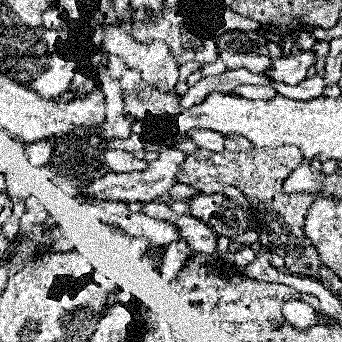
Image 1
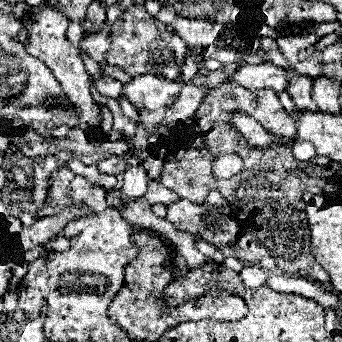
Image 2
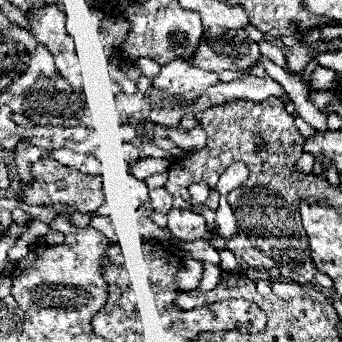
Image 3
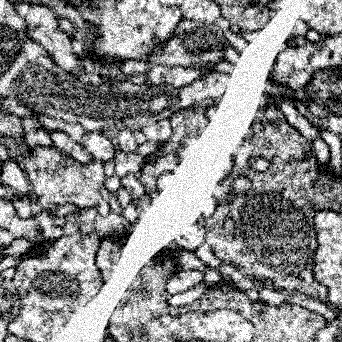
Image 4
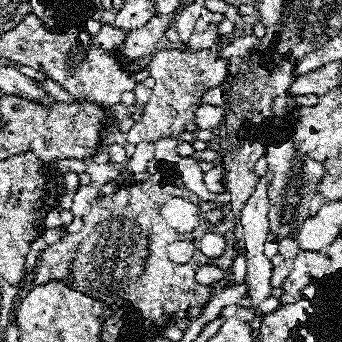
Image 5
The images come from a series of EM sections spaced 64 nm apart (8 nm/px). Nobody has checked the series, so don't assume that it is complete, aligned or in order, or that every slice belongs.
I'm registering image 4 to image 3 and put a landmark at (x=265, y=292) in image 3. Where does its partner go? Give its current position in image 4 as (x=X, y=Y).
(x=255, y=301)

